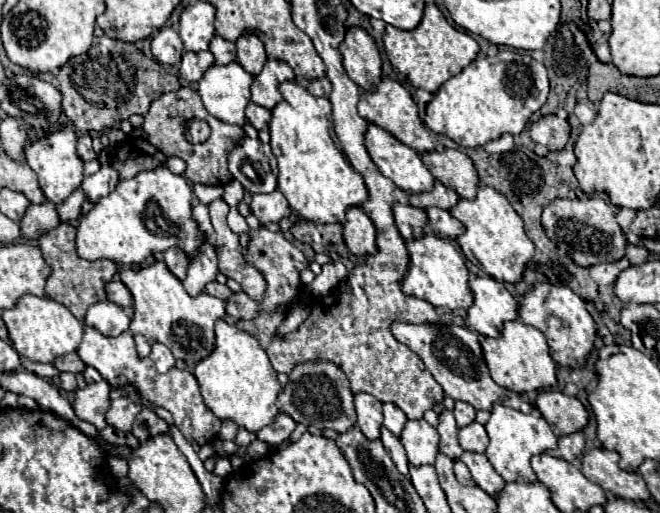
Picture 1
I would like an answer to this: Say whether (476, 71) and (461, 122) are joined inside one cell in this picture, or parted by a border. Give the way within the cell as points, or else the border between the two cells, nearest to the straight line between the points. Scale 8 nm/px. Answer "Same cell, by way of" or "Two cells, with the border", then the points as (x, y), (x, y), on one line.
Same cell, by way of (471, 97)

